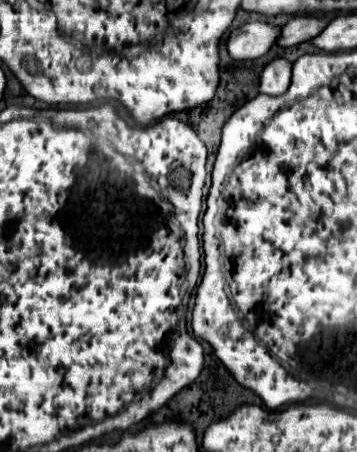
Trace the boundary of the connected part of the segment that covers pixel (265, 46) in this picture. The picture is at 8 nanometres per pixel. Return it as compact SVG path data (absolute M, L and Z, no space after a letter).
M254 21L246 23L238 29L234 29L228 39L228 53L236 61L246 61L246 59L258 59L262 57L280 37L280 29L276 25L264 23L264 21Z

